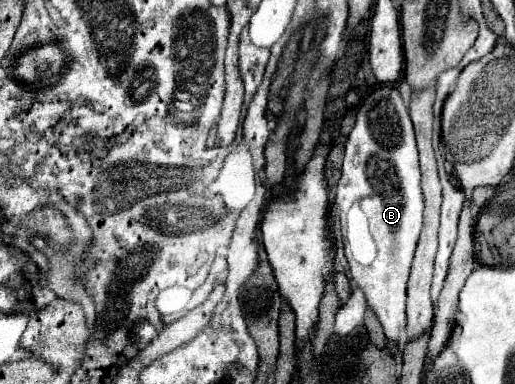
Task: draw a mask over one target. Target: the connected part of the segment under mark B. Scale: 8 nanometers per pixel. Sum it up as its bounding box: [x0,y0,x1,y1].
[335,85,423,351]

